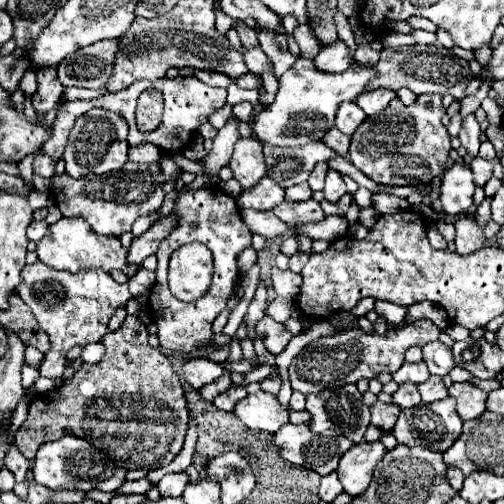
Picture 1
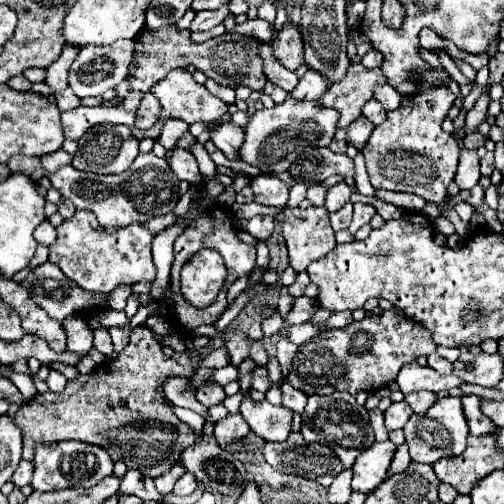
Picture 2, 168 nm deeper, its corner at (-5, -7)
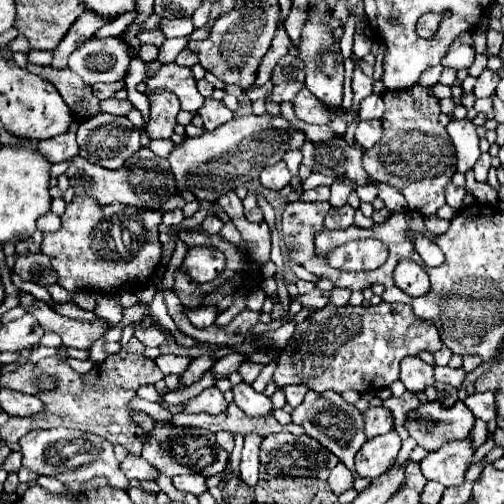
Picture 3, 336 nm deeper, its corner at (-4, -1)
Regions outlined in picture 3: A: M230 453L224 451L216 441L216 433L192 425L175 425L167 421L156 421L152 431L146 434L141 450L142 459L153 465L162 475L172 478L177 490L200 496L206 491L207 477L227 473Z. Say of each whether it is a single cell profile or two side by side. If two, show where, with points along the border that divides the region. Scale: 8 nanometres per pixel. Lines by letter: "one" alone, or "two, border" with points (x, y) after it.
A: two, border (206, 477), (199, 473), (182, 473), (172, 478)

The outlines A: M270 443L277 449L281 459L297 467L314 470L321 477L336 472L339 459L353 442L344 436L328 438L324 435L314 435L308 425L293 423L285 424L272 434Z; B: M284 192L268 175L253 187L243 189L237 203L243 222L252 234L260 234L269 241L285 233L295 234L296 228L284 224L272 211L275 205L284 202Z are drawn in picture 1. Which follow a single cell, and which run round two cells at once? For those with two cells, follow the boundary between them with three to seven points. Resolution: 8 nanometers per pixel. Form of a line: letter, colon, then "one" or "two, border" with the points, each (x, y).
A: one
B: two, border (241, 210), (243, 208), (271, 210)

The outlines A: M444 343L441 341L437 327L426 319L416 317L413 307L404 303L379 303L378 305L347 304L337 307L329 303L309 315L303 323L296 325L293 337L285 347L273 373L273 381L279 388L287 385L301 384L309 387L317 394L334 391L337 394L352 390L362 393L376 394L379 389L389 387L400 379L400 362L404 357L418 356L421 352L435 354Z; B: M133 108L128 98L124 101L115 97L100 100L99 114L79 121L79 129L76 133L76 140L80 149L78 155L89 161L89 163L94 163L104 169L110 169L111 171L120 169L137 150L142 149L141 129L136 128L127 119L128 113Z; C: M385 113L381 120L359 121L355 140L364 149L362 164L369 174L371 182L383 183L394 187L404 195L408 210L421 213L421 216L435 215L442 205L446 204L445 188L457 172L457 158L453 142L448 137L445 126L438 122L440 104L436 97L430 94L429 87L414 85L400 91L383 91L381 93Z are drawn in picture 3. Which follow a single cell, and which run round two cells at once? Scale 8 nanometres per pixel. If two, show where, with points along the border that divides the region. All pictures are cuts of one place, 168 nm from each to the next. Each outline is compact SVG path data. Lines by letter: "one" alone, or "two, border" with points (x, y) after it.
A: one
B: two, border (99, 112), (113, 114), (126, 116)
C: two, border (381, 120), (382, 136), (380, 140), (364, 150)

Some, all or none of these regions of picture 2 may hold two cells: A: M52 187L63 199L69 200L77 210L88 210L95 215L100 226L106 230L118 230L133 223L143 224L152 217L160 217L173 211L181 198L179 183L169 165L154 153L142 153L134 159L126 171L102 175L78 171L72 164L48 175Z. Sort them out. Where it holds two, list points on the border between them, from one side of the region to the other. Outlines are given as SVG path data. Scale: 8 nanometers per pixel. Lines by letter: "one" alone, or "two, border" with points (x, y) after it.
A: one

